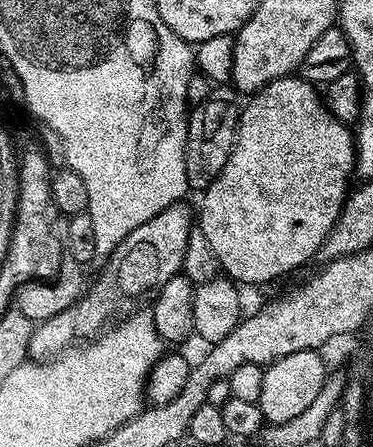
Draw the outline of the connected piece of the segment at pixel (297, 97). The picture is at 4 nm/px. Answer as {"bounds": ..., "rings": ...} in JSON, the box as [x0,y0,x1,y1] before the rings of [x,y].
{"bounds":[197,74,355,284],"rings":[[[290,74],[286,75],[284,79],[278,79],[265,85],[260,91],[254,92],[248,98],[251,100],[247,104],[245,102],[242,104],[239,112],[239,128],[235,131],[235,144],[229,153],[229,161],[225,161],[225,169],[221,169],[221,173],[217,173],[217,177],[208,185],[207,190],[202,192],[203,204],[200,205],[199,211],[197,207],[197,229],[201,233],[205,233],[205,238],[208,239],[209,245],[213,248],[222,274],[236,284],[271,283],[274,279],[279,279],[282,275],[287,275],[290,271],[305,266],[310,259],[314,260],[318,256],[329,229],[333,229],[344,201],[347,200],[355,170],[355,137],[352,128],[341,122],[328,109],[324,96],[320,92],[318,95],[315,91],[318,91],[316,84],[306,83],[304,79]]]}

